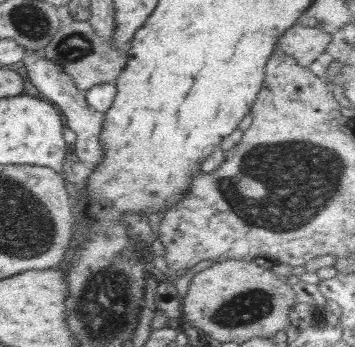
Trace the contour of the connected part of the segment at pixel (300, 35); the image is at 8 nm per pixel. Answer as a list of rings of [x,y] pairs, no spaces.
[[[297,23],[278,39],[276,49],[291,56],[301,66],[309,67],[324,53],[331,41],[331,36],[325,31]]]

